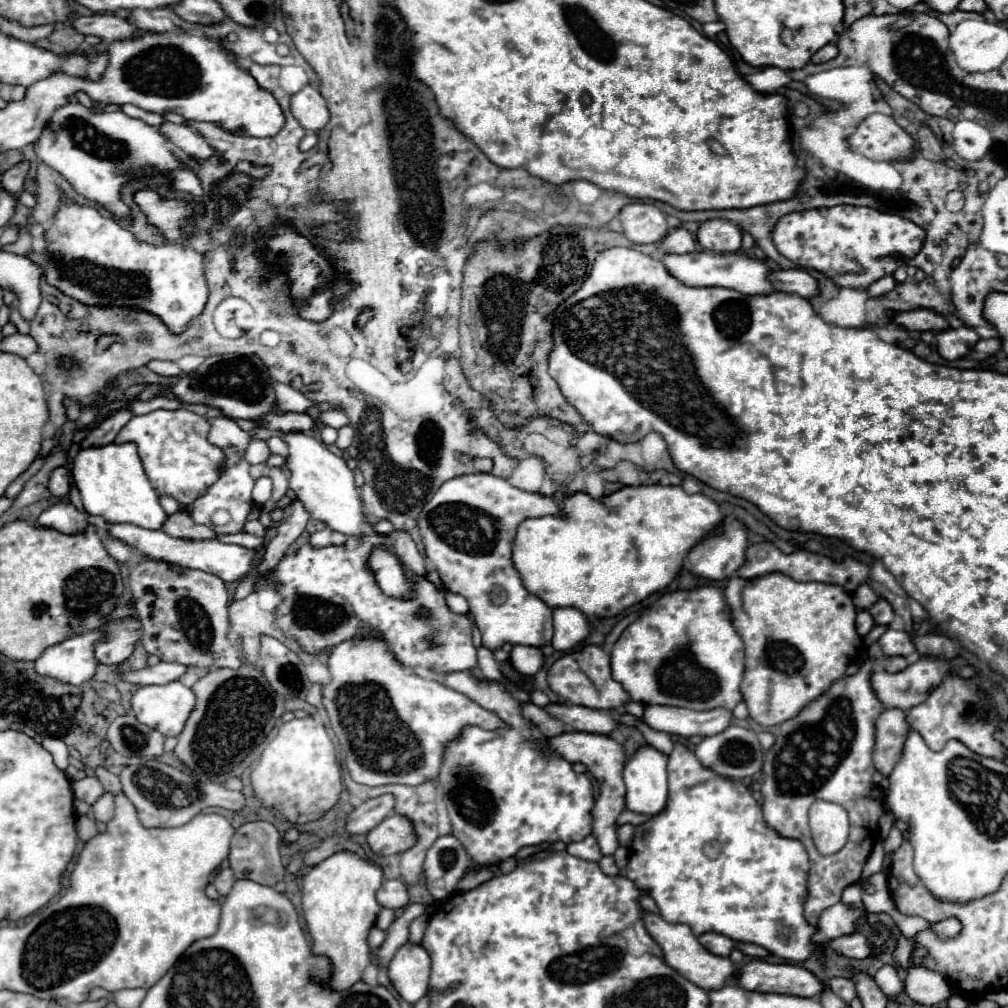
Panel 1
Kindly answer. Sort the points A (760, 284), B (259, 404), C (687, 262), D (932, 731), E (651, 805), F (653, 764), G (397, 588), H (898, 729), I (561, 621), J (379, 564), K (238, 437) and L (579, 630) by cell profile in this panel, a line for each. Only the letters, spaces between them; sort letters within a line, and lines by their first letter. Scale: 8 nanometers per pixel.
A C
B
D
E F
G J
H
I L
K

